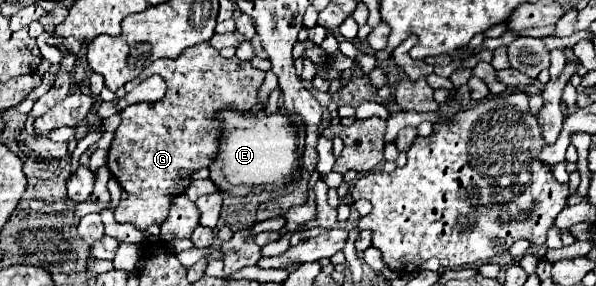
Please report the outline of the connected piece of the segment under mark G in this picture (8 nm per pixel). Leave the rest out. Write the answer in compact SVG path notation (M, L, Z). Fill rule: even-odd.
M199 43L195 47L189 47L187 51L183 51L183 55L175 59L153 61L147 69L143 69L143 73L137 79L125 83L125 91L131 91L149 75L161 75L165 79L167 83L165 97L157 103L137 103L121 111L121 125L115 131L115 139L111 143L109 157L107 157L109 171L127 191L127 199L121 201L119 207L115 209L115 219L119 223L131 223L139 231L145 231L151 225L161 225L169 215L173 197L185 193L185 189L191 185L193 181L191 175L197 169L209 167L213 163L221 139L219 109L231 107L233 111L239 113L249 111L257 103L257 89L265 79L265 73L261 69L255 69L249 61L241 61L239 57L225 59L209 43Z

